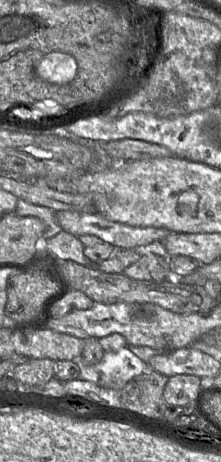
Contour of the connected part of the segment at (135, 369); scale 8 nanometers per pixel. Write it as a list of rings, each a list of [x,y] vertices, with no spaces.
[[[128,346],[115,352],[104,352],[103,358],[95,365],[85,365],[81,356],[72,361],[79,367],[79,379],[114,390],[121,390],[133,378],[153,371]]]

